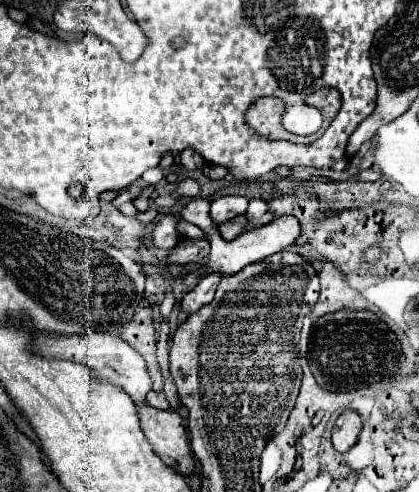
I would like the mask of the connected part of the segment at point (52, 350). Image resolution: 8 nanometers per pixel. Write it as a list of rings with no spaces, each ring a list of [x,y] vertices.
[[[89,332],[89,334],[79,334],[79,336],[43,336],[37,342],[39,352],[43,352],[43,356],[55,356],[55,358],[67,358],[79,364],[85,364],[87,368],[91,368],[95,374],[99,374],[101,378],[119,384],[127,394],[131,394],[131,398],[135,402],[145,402],[147,392],[151,390],[151,380],[149,380],[149,372],[145,366],[145,360],[121,338],[113,338],[107,332]]]

